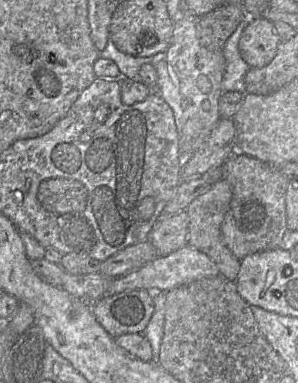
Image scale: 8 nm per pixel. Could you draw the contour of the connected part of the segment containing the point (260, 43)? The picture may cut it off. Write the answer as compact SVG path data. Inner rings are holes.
M258 16L250 17L239 39L242 59L250 68L262 68L275 57L280 44L274 23Z

